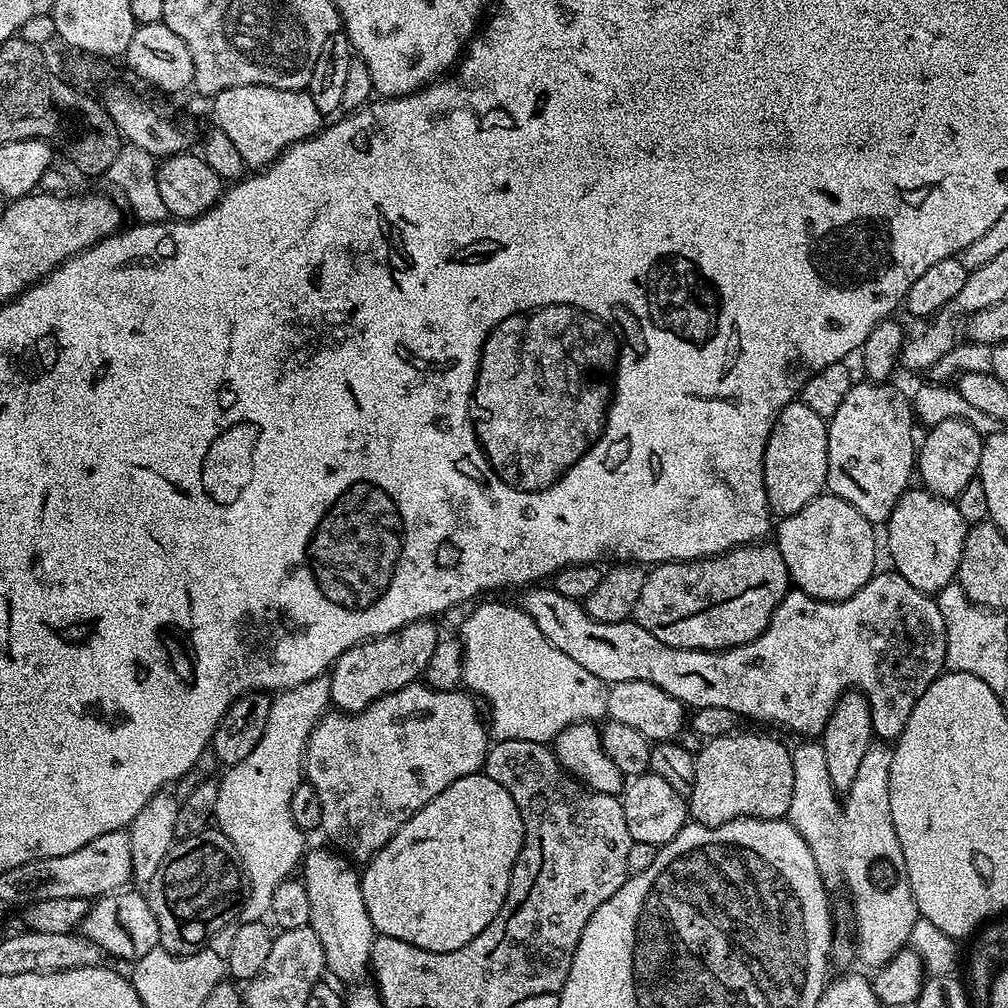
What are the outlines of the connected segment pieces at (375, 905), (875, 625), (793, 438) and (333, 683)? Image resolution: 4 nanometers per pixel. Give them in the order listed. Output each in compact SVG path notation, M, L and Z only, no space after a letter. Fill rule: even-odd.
M483 771L458 778L442 794L438 794L426 806L418 809L367 861L366 870L359 873L362 899L369 912L370 922L382 936L402 938L422 950L449 952L466 946L502 910L502 902L508 893L512 867L524 841L522 814L514 806L514 798L485 776Z
M895 570L887 571L877 571L868 579L866 586L862 586L850 598L845 600L819 600L810 594L806 594L800 588L793 587L782 598L782 602L772 611L768 629L761 636L737 648L726 648L719 652L699 652L696 648L671 648L662 642L658 642L658 638L654 638L654 634L650 634L650 630L638 626L635 619L632 618L617 624L614 622L598 622L594 618L590 618L590 614L584 610L581 601L566 598L562 594L558 594L550 586L525 587L523 589L524 597L518 600L518 604L519 607L524 609L526 614L530 614L530 618L534 618L534 626L538 626L538 630L542 630L542 634L546 634L546 638L554 647L562 650L562 654L567 654L569 658L574 658L574 662L578 662L578 666L586 666L586 670L590 670L590 674L594 674L594 678L603 680L609 686L618 682L634 682L635 680L638 682L650 682L654 686L666 690L666 694L670 694L675 700L682 701L689 709L695 710L697 708L705 708L706 706L718 706L719 708L735 712L737 717L740 718L749 716L752 720L765 720L768 724L781 724L782 727L789 728L792 732L797 732L800 738L808 738L804 736L819 737L823 733L826 722L830 718L830 714L834 710L836 703L840 700L840 697L845 692L856 689L868 697L873 733L881 741L895 742L902 734L902 730L910 718L910 710L914 710L918 698L922 698L922 694L926 694L926 686L930 686L930 682L934 682L936 677L945 671L946 627L942 620L942 613L938 610L935 599L929 593L910 586L910 582L906 582L906 578L902 578L899 572Z
M787 404L770 430L764 455L768 507L777 517L793 516L825 491L828 482L828 425L810 406Z
M431 619L416 620L385 636L378 636L374 640L366 640L363 644L355 644L346 650L336 660L330 669L330 694L332 704L341 712L361 712L378 698L391 692L397 692L407 684L417 683L426 670L426 662L430 662L430 654L434 654L436 644L441 640L441 633L436 633L436 628Z

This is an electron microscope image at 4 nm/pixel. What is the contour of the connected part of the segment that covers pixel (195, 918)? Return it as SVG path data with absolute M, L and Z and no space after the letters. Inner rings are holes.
M205 830L177 839L166 854L164 865L146 886L148 905L150 910L154 910L154 918L158 918L160 947L176 956L188 956L207 945L215 932L222 931L224 927L227 929L237 919L246 895L244 869L245 865L238 858L238 850L234 850L234 842L230 842L230 838L218 830Z

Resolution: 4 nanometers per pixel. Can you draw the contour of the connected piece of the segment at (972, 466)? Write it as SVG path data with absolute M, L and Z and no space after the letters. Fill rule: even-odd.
M958 417L938 422L924 433L926 433L924 440L922 436L918 444L915 466L918 480L920 476L919 483L935 496L954 498L958 494L962 494L962 489L971 480L977 479L984 437L980 436L978 430L970 422L959 420Z

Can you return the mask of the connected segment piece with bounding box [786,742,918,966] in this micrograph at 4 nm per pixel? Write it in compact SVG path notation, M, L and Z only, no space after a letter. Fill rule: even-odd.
M800 742L797 748L791 749L792 761L794 762L794 794L790 798L790 810L787 814L787 821L793 824L798 830L798 834L802 834L802 838L806 842L806 846L810 846L810 850L814 854L814 862L818 866L820 876L825 882L832 882L841 876L848 883L848 888L852 891L852 904L856 907L856 924L854 920L854 935L856 938L856 947L858 949L859 963L872 964L871 966L879 966L887 962L890 958L894 958L897 952L901 951L909 943L911 931L917 920L918 913L916 911L916 903L914 902L914 894L910 890L910 882L906 874L906 862L902 858L902 846L898 842L898 834L894 834L894 822L890 818L890 762L892 761L892 748L884 742L874 742L866 750L866 758L862 758L862 766L858 766L858 778L854 778L854 786L846 793L848 800L844 804L844 809L840 812L840 804L838 793L831 784L828 783L828 775L822 770L816 770L816 773L808 772L808 748L807 743ZM816 787L816 796L808 793L808 788Z

